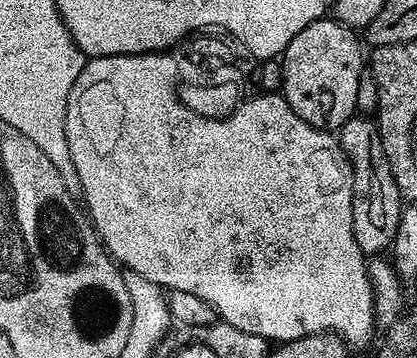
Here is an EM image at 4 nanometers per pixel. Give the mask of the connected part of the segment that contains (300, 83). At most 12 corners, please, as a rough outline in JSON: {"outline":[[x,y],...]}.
{"outline":[[334,17],[281,55],[282,95],[318,130],[356,117],[365,50]]}

